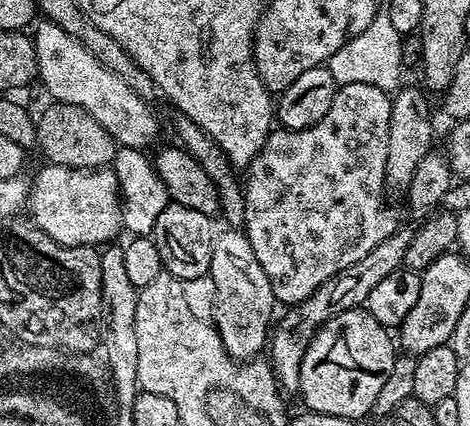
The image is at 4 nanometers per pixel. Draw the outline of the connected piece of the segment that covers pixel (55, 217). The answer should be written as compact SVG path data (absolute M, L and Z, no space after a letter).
M45 164L44 168L42 168L34 177L31 178L28 190L27 190L27 210L30 211L31 220L34 225L38 227L42 232L45 233L46 236L51 237L52 240L56 241L58 244L62 244L65 247L100 247L114 240L117 240L118 233L123 230L122 225L122 201L121 195L119 193L119 185L116 181L115 173L111 168L97 168L97 169L82 169L82 168L74 168L68 166L60 166L60 165L52 165Z

